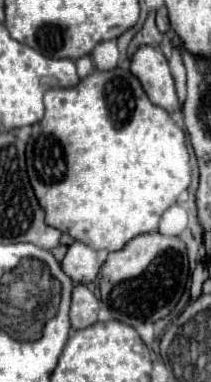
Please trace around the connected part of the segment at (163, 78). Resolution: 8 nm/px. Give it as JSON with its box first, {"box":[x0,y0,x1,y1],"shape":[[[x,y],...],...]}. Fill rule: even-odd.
{"box":[131,46,181,114],"shape":[[[141,46],[133,60],[131,60],[131,72],[139,78],[143,90],[147,92],[149,100],[169,114],[177,112],[181,102],[177,98],[175,80],[171,76],[169,64],[159,48],[153,46]]]}

